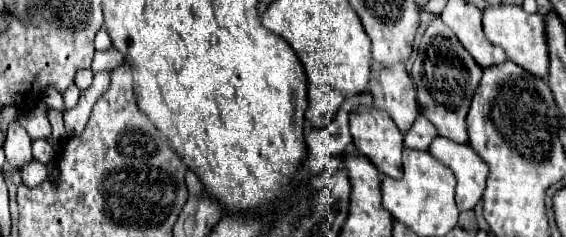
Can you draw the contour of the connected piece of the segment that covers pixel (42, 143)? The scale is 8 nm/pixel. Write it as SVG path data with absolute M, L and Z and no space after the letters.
M38 139L32 143L32 155L40 163L50 163L52 161L52 145L46 139Z

